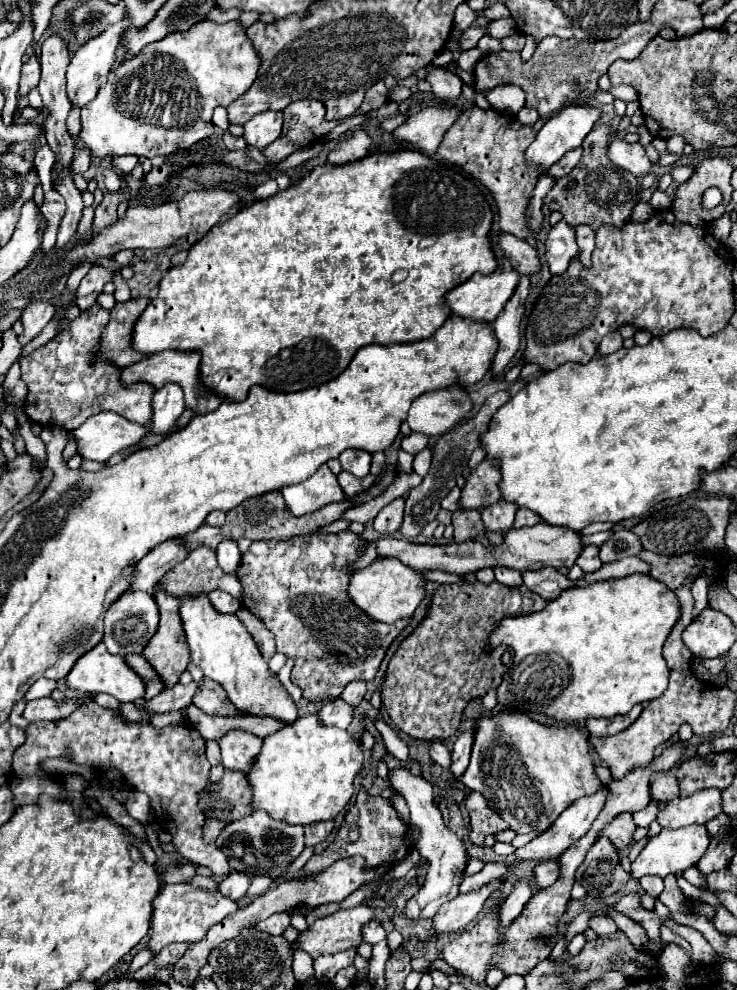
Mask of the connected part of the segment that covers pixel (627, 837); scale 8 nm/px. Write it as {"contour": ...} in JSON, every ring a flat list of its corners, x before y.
{"contour":[[624,812,620,814,608,828,604,828,602,836,610,836,610,840,616,844,618,850,624,850,626,846,632,844,632,834,636,830,636,824,632,820,632,814]]}

